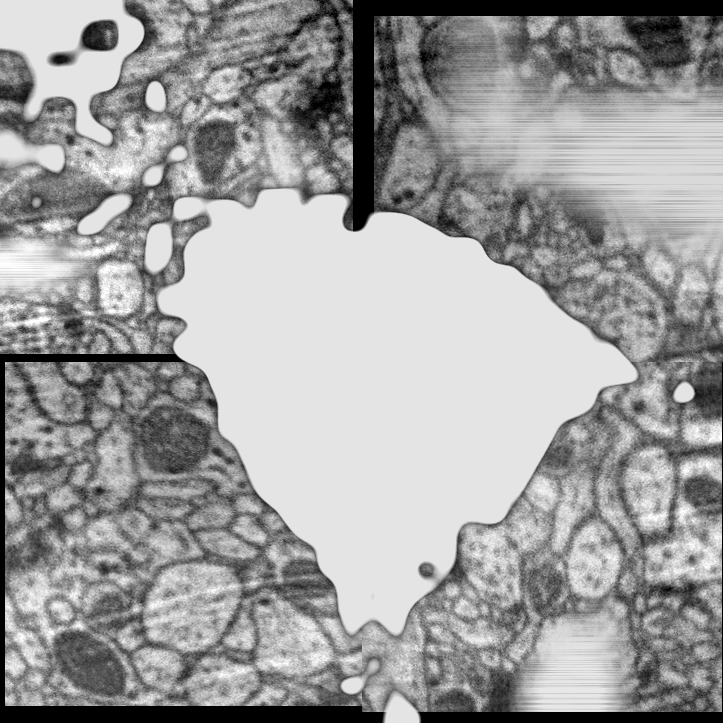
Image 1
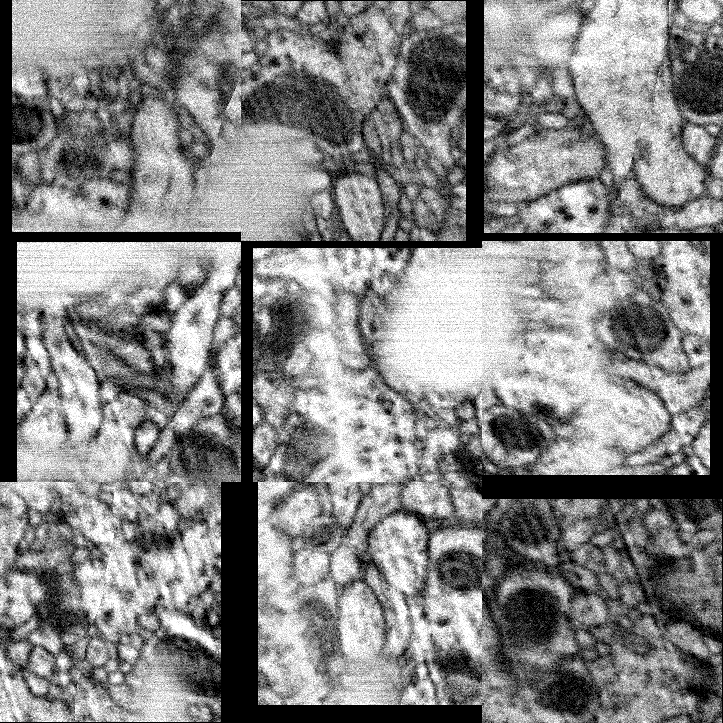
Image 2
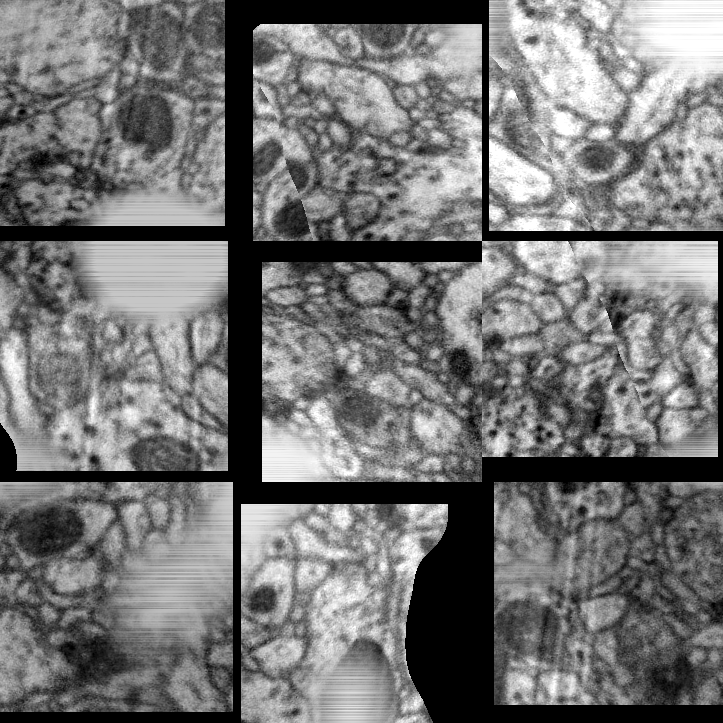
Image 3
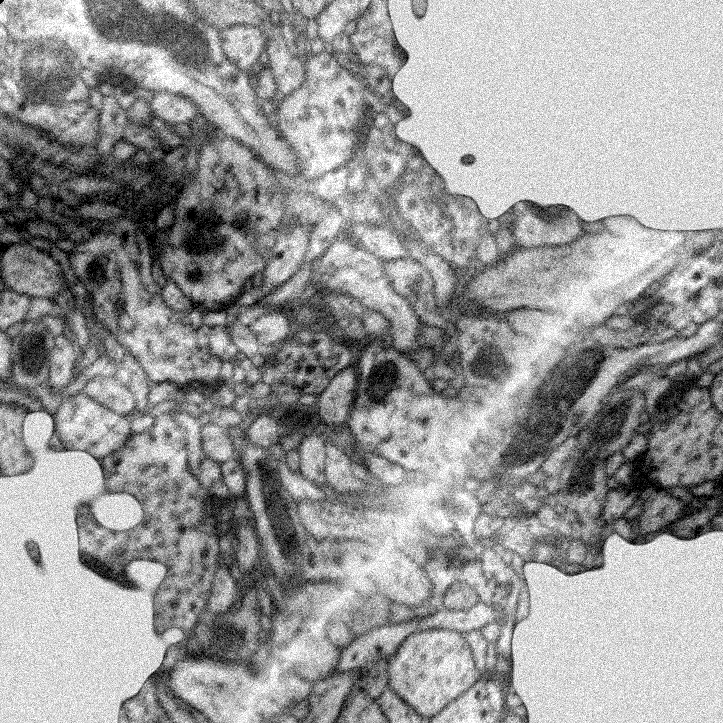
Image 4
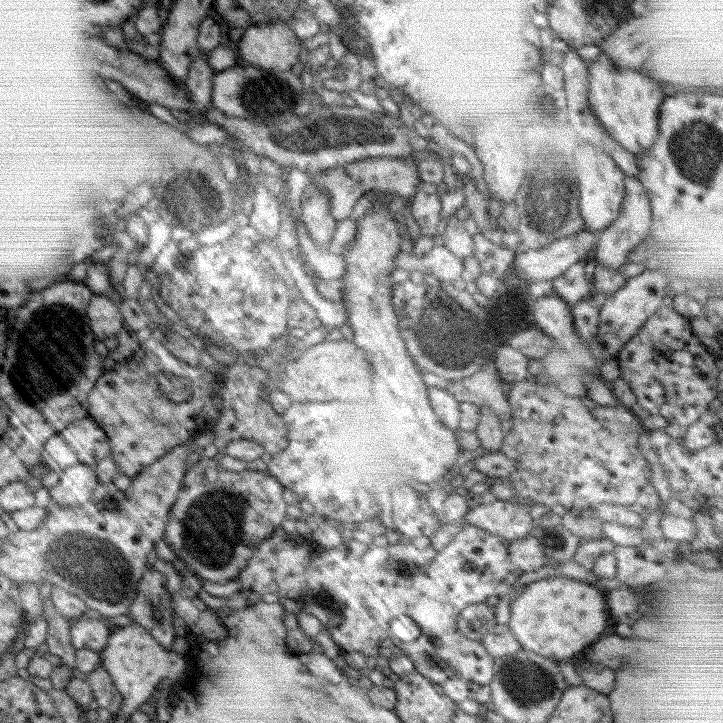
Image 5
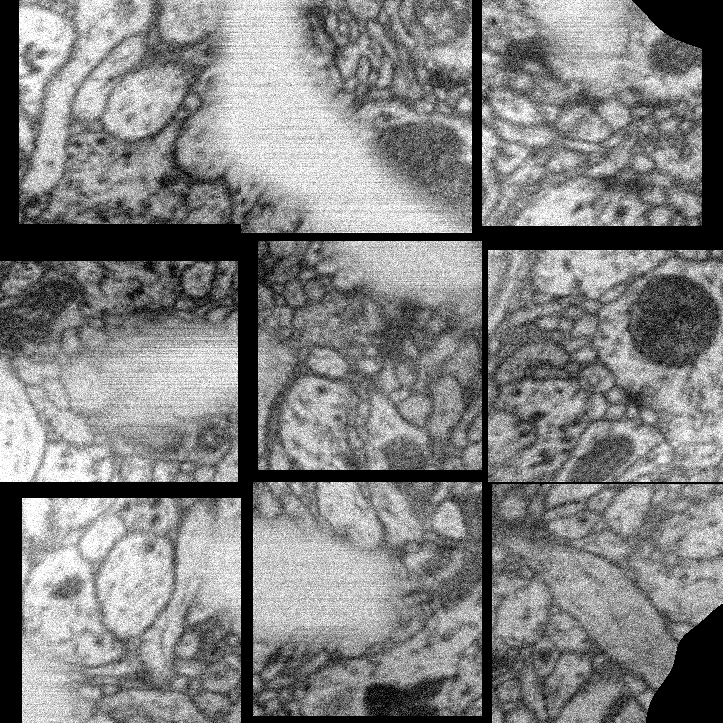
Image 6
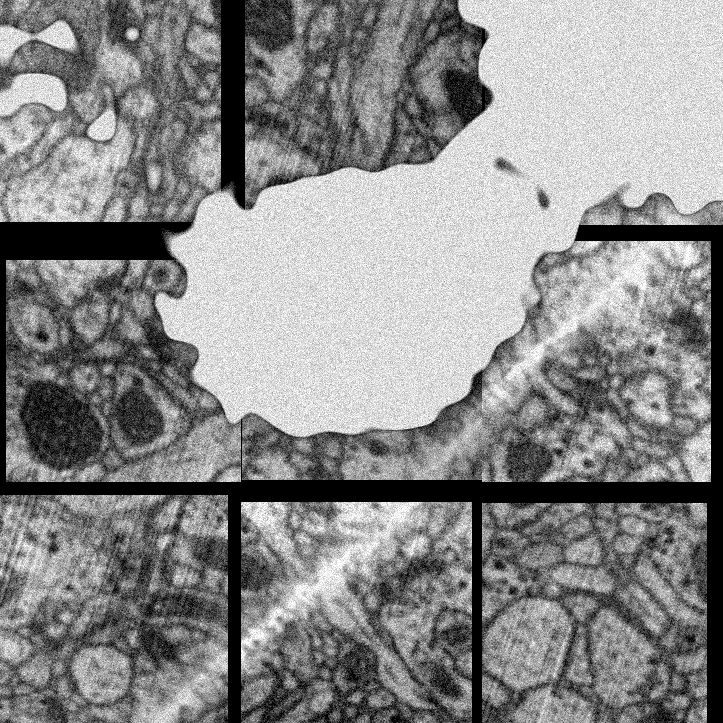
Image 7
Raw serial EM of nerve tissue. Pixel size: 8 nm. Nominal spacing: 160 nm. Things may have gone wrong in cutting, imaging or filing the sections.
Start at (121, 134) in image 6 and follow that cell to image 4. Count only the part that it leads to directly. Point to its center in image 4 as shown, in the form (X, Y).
(11, 431)

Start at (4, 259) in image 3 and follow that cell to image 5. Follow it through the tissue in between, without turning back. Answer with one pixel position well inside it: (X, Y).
(703, 435)

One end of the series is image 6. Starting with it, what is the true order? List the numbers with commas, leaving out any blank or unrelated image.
6, 4, 7, 1, 2, 5, 3

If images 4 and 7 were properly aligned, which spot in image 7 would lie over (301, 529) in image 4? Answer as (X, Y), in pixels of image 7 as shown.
(541, 438)

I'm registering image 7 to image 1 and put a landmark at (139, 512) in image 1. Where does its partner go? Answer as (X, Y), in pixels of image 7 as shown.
(491, 548)

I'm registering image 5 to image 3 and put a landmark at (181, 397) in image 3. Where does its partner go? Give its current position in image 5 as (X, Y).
(643, 204)

